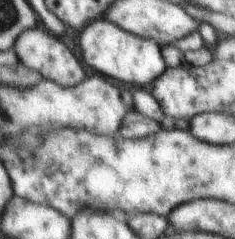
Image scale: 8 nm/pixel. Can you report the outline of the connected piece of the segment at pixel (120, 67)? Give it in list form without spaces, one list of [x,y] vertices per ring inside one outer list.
[[[100,18],[86,23],[80,30],[79,42],[84,64],[88,64],[92,70],[103,76],[120,80],[124,84],[146,87],[166,70],[160,44],[126,32],[106,19]]]

